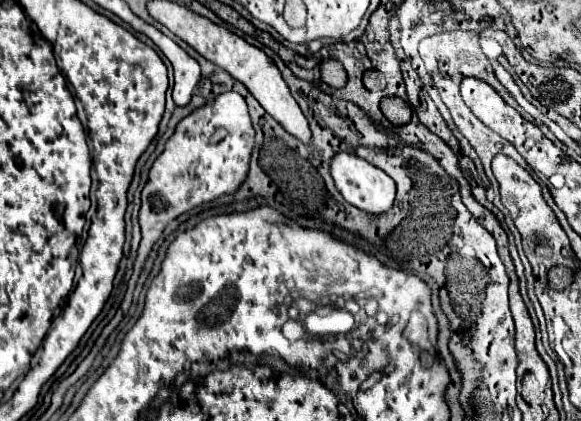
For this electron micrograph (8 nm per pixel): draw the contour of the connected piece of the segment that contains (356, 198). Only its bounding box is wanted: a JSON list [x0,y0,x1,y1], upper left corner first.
[331,152,395,216]

